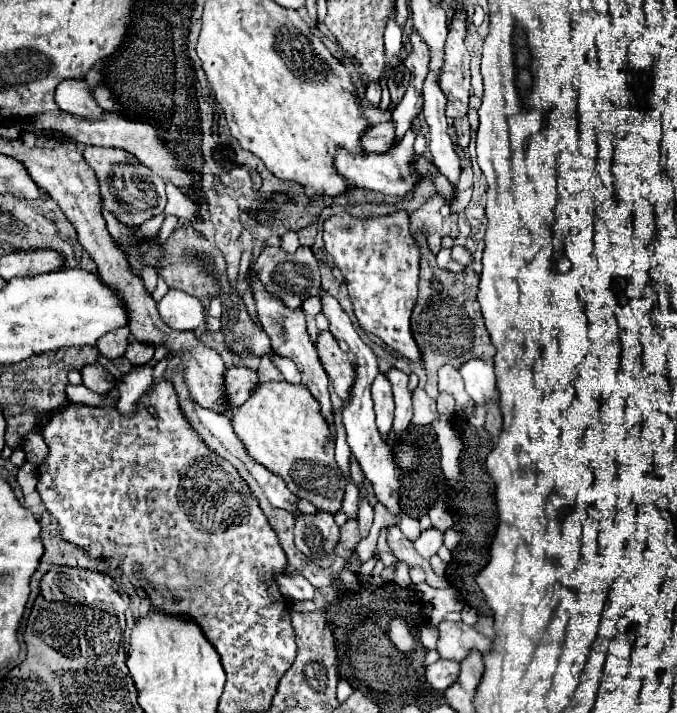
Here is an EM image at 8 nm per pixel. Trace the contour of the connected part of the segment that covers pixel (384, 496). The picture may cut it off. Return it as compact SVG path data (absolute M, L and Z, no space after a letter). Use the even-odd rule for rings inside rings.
M321 288L319 292L321 304L323 304L323 314L329 320L329 330L337 340L347 342L349 350L355 354L355 382L353 388L349 392L349 398L343 404L343 426L347 430L347 444L351 446L353 456L357 458L363 474L367 476L367 480L373 484L373 490L377 494L377 500L383 502L391 512L399 510L399 478L397 478L397 466L395 466L395 454L393 454L393 446L385 444L379 436L379 430L375 426L375 412L373 412L373 398L371 398L371 384L375 380L375 376L379 374L377 368L377 356L373 354L373 350L359 338L357 330L353 328L353 322L349 320L347 312L341 308L341 304L335 300L335 296L331 296L327 290Z

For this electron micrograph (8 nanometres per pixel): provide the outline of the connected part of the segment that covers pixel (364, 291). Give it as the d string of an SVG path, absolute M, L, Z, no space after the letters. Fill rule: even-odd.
M397 210L387 216L357 218L349 212L329 216L323 224L325 250L341 270L353 312L367 334L383 340L391 350L421 364L421 350L411 332L411 312L417 300L419 246L409 230L409 214Z

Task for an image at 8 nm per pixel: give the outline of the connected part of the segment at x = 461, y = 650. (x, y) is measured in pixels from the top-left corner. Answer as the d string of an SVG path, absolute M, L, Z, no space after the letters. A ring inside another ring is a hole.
M441 622L439 624L437 652L441 658L461 662L471 648L485 654L491 650L491 640L479 634L475 628L465 626L463 622ZM465 628L467 628L467 634L465 634Z

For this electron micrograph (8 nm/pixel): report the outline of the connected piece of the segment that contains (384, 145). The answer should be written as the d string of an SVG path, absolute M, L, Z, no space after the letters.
M381 122L381 124L369 126L359 142L361 142L361 148L367 152L387 152L395 142L393 122Z

